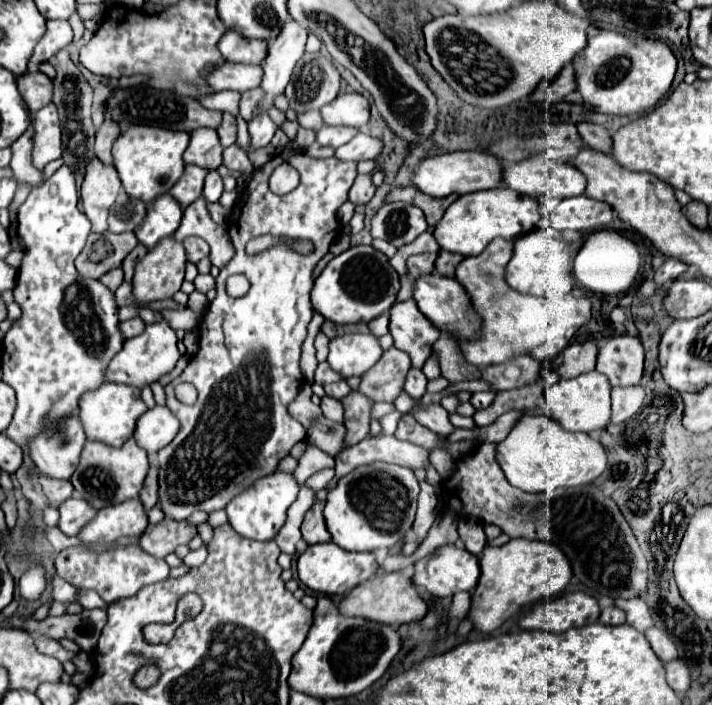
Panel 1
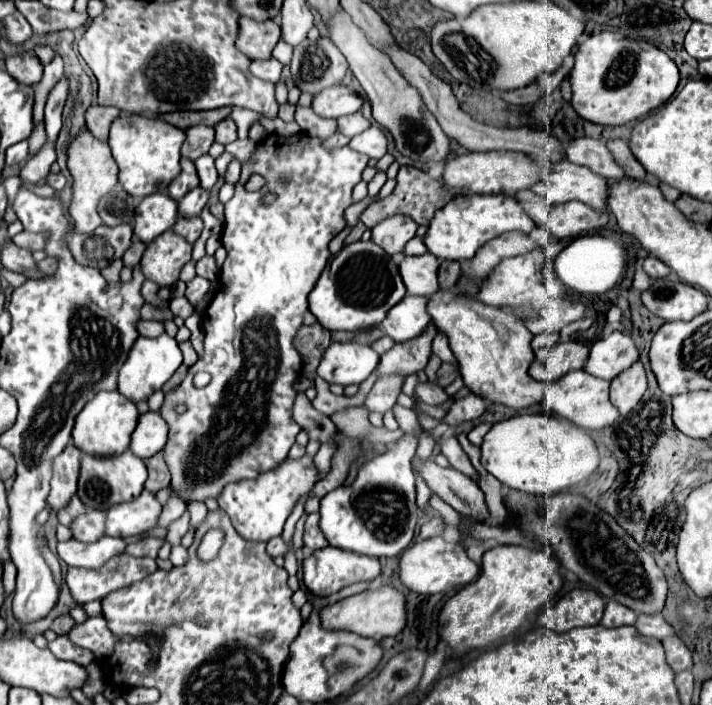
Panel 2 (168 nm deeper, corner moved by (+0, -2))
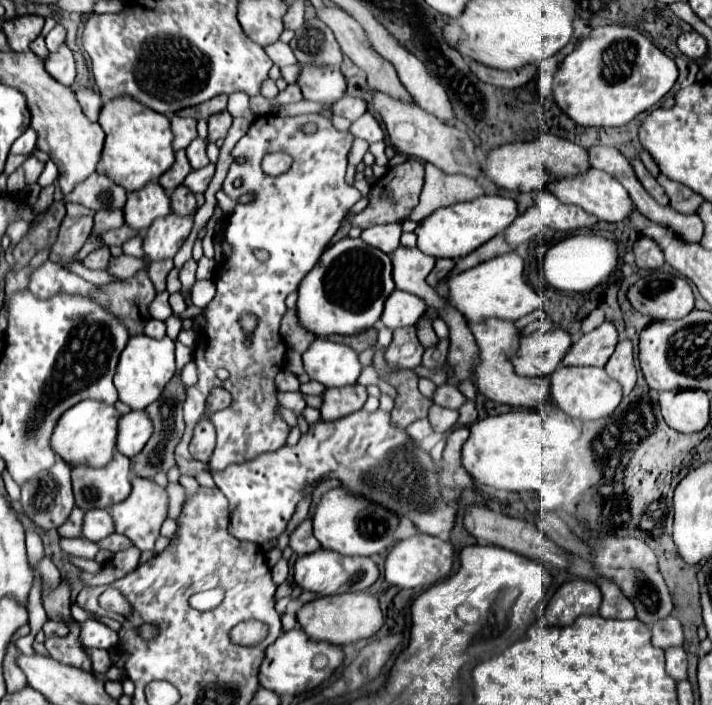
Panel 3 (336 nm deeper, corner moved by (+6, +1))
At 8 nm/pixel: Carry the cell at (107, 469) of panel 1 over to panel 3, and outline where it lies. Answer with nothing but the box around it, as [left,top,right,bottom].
[71,452,131,510]

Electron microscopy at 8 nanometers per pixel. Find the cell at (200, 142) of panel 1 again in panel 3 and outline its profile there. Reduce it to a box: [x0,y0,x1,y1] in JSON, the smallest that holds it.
[171,116,197,150]

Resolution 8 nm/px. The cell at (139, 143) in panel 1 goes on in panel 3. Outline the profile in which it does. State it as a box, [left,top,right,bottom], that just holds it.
[97,96,173,192]

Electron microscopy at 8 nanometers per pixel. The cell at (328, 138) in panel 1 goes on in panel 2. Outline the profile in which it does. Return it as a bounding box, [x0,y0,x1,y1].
[337,113,371,137]

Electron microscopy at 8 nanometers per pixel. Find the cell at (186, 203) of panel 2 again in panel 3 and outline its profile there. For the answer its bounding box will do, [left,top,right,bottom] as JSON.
[183,164,215,194]

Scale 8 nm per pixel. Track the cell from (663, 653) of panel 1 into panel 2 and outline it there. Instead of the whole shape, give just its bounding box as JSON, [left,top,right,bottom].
[663,637,693,673]

